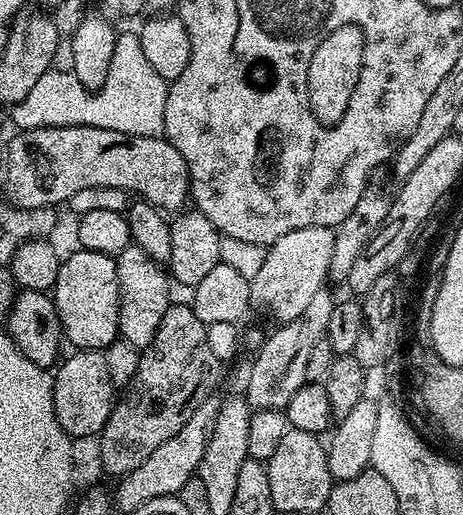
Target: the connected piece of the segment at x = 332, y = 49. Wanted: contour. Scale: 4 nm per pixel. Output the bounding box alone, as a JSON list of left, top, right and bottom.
[306,23,364,127]

